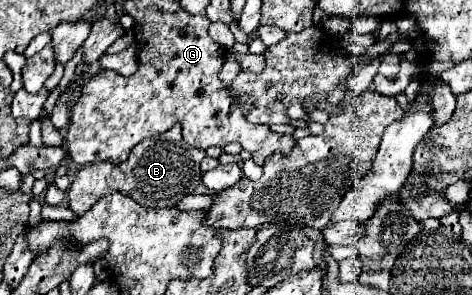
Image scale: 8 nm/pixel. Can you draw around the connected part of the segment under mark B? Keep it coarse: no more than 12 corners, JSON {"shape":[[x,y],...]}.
{"shape":[[180,127],[140,141],[124,163],[90,163],[72,179],[82,215],[120,191],[174,207],[200,185],[204,151]]}

